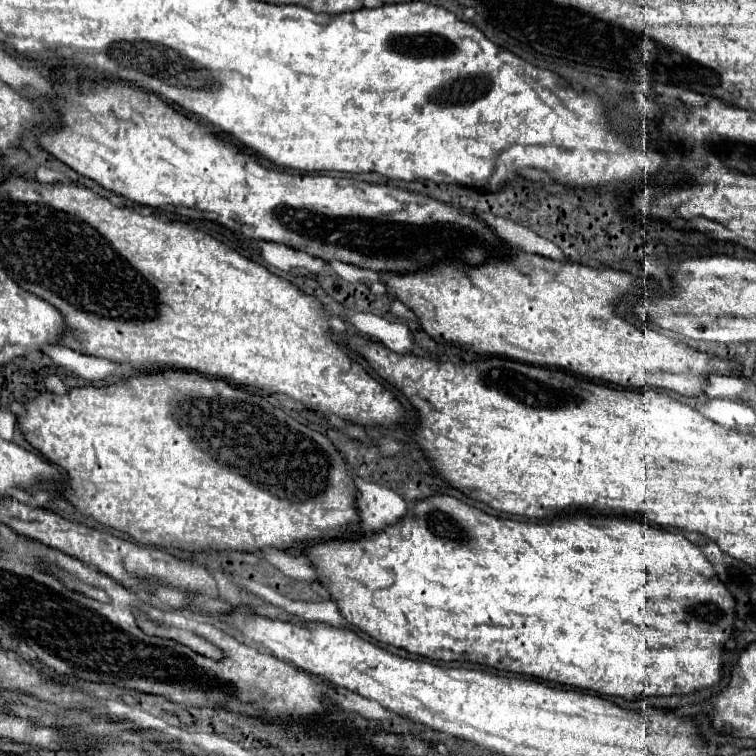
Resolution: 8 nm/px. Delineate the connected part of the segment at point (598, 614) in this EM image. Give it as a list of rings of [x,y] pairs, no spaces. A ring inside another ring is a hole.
[[[432,495],[424,501],[418,501],[410,515],[398,527],[390,527],[390,531],[380,531],[378,535],[362,537],[356,541],[332,539],[330,543],[316,543],[314,547],[306,549],[306,557],[312,561],[320,575],[320,583],[330,591],[332,599],[338,603],[340,613],[366,631],[368,635],[376,637],[382,643],[390,643],[394,647],[402,647],[410,653],[418,653],[430,659],[442,661],[470,661],[482,663],[486,667],[498,671],[512,671],[522,673],[528,677],[538,677],[544,681],[554,681],[560,685],[576,687],[576,689],[590,689],[600,695],[610,697],[624,697],[628,701],[652,695],[688,695],[700,689],[714,687],[722,681],[722,649],[726,641],[734,637],[736,631],[736,597],[732,591],[718,579],[714,565],[706,559],[702,549],[688,541],[682,533],[672,533],[662,527],[646,525],[634,519],[624,517],[602,517],[602,515],[568,515],[556,517],[552,521],[514,521],[504,517],[494,517],[484,513],[478,507],[472,507],[464,501],[458,501],[448,495]],[[476,651],[484,659],[466,659],[468,653]]]

